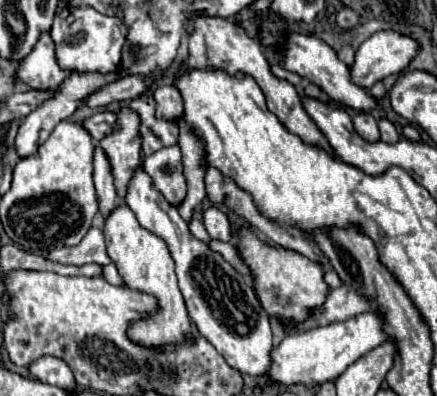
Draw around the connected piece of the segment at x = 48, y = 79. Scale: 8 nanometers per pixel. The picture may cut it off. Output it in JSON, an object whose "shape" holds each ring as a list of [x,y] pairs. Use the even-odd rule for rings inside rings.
{"shape":[[[44,33],[32,53],[18,65],[16,79],[28,83],[32,89],[56,89],[68,75],[68,71],[58,67],[54,41]]]}

